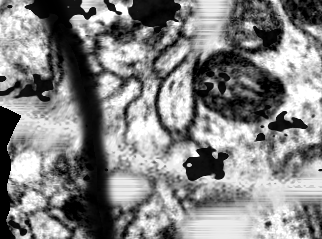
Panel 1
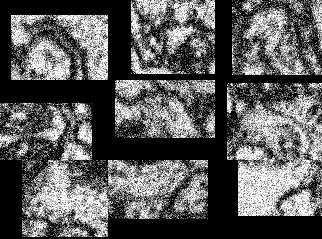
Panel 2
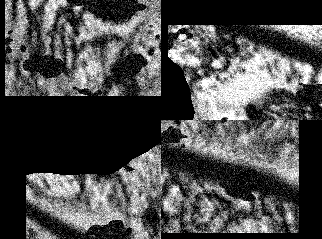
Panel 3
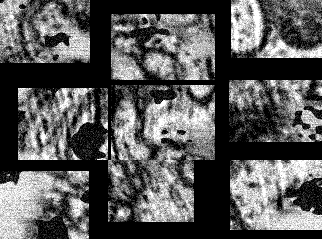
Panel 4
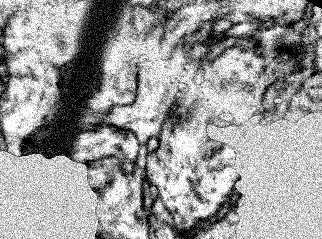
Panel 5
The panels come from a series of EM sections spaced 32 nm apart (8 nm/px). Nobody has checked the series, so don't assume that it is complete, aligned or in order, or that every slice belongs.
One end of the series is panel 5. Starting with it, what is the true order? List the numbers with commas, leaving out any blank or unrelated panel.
5, 1, 3, 2, 4

